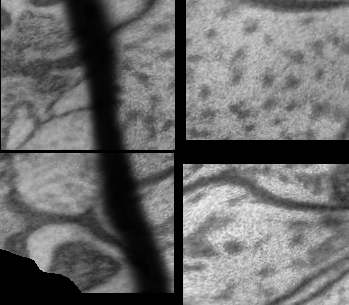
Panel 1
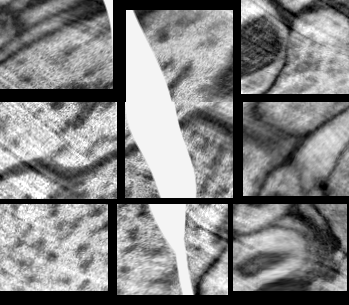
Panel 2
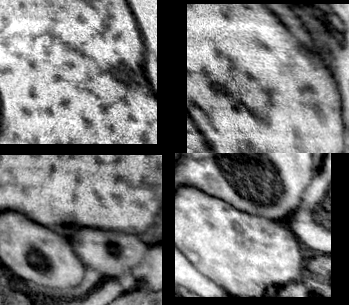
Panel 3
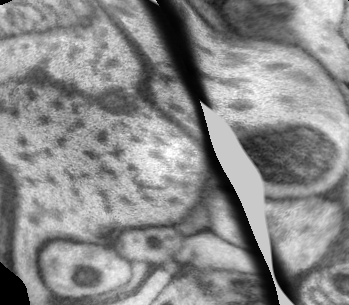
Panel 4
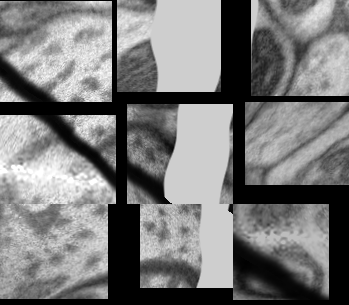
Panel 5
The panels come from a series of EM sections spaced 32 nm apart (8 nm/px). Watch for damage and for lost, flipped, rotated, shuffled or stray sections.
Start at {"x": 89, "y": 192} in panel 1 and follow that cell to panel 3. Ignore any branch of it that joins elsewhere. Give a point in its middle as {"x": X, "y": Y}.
{"x": 251, "y": 258}

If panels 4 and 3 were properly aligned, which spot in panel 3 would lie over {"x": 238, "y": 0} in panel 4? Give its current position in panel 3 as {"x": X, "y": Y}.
{"x": 321, "y": 12}

